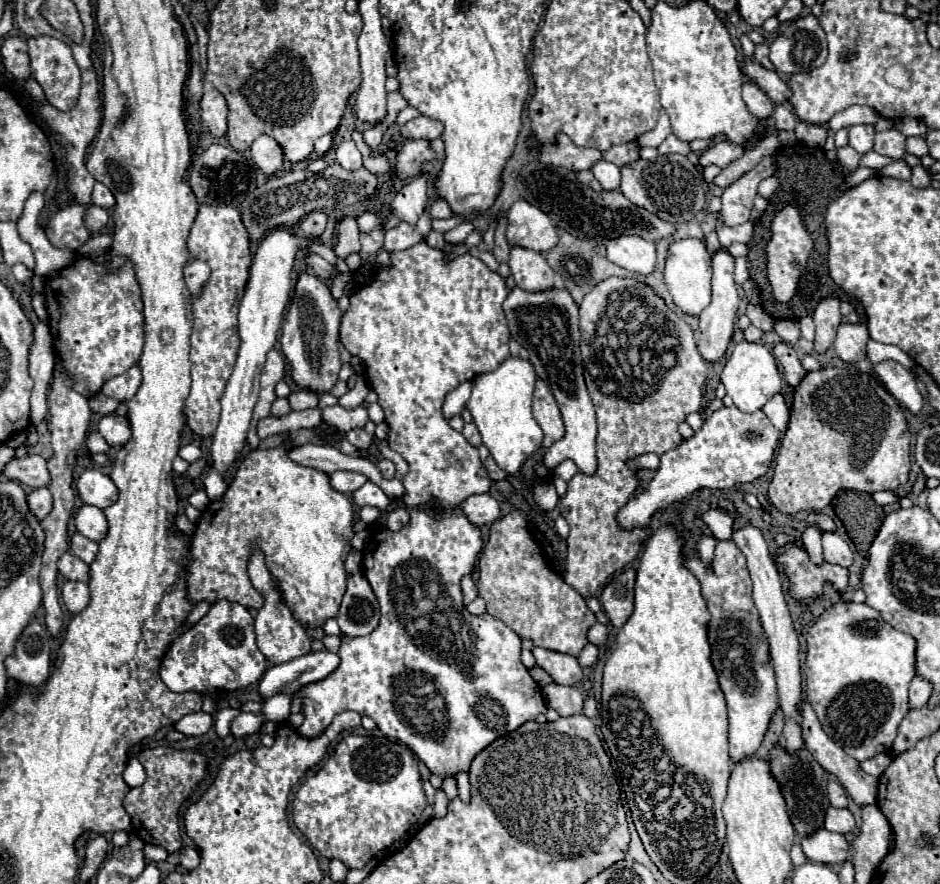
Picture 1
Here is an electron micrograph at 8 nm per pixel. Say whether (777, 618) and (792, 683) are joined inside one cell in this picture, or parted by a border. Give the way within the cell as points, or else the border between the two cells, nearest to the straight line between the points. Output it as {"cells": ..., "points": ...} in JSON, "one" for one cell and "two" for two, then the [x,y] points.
{"cells":"one","points":[[782,651]]}

